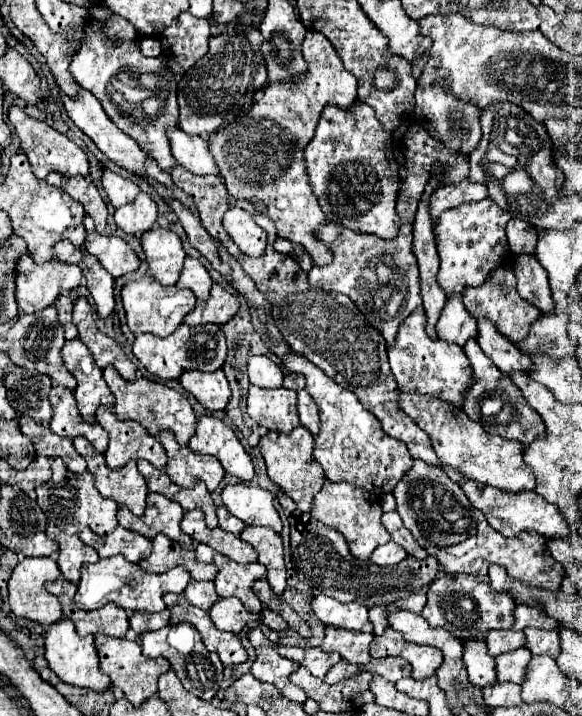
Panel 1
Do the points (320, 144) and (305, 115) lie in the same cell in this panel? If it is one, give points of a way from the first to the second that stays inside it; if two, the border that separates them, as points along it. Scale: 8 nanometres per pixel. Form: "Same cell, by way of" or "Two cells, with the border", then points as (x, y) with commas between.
Two cells, with the border (309, 182), (309, 176), (306, 174), (304, 150), (306, 150), (306, 146), (315, 136), (322, 110), (329, 105), (346, 108)

